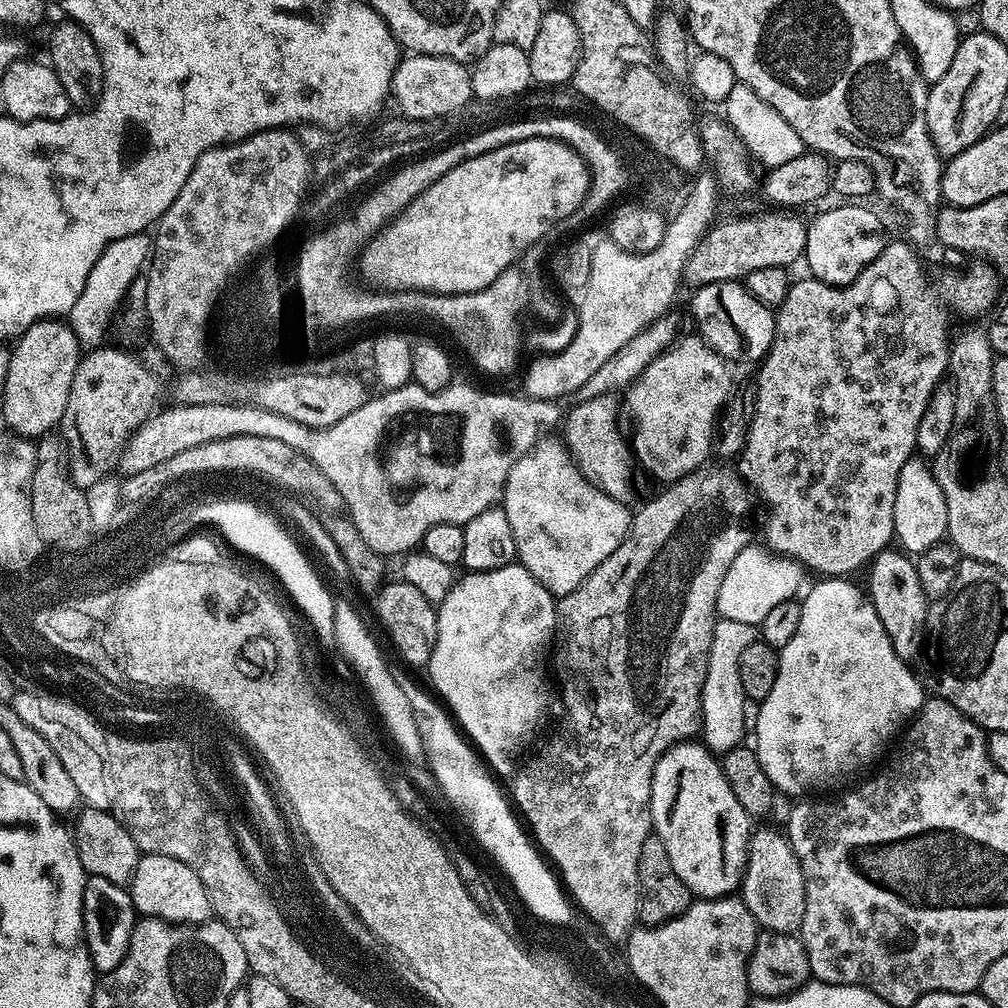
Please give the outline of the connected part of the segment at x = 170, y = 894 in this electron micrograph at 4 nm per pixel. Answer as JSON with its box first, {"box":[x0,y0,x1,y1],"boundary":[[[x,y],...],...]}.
{"box":[126,854,213,924],"boundary":[[[162,854],[141,855],[126,887],[137,913],[144,918],[153,916],[159,920],[171,920],[173,924],[202,924],[213,915],[202,878],[178,858]]]}

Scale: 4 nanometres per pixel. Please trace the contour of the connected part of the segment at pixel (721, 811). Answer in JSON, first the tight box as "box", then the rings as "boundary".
{"box":[650,743,754,900],"boundary":[[[703,743],[676,744],[662,754],[654,766],[650,806],[655,835],[662,838],[666,854],[670,854],[670,866],[674,866],[674,874],[686,882],[693,897],[718,900],[721,896],[733,895],[741,887],[754,824],[748,812],[742,810],[738,798],[734,798],[734,790],[730,790],[730,782],[726,782],[721,761]]]}

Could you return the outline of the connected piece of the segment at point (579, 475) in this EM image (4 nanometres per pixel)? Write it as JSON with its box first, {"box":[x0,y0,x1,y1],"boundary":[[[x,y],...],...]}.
{"box":[502,439,630,598],"boundary":[[[563,439],[536,441],[531,450],[510,470],[510,478],[506,478],[506,486],[502,497],[502,507],[506,518],[510,518],[510,530],[514,534],[516,560],[530,570],[532,577],[553,596],[559,598],[570,594],[590,573],[618,546],[628,538],[630,512],[625,505],[610,498],[596,484],[585,476],[583,469],[574,459]]]}

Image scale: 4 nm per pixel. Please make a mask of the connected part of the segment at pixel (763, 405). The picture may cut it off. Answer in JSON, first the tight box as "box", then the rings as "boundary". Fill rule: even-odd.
{"box":[738,243,1002,578],"boundary":[[[885,243],[882,254],[878,254],[878,258],[870,262],[870,266],[866,266],[866,270],[862,270],[862,274],[858,274],[858,278],[854,278],[854,282],[844,288],[833,288],[831,284],[815,278],[800,280],[797,284],[795,281],[775,313],[776,337],[772,339],[772,349],[759,365],[760,373],[756,376],[756,406],[751,409],[748,440],[739,453],[741,456],[738,472],[749,485],[752,483],[760,491],[761,498],[768,503],[768,508],[772,511],[768,516],[768,525],[764,528],[764,536],[768,539],[767,547],[777,554],[792,557],[805,569],[813,568],[816,572],[824,572],[820,574],[828,578],[847,577],[852,574],[848,572],[875,560],[879,552],[885,551],[893,543],[894,502],[899,471],[917,451],[916,435],[918,422],[922,422],[922,410],[926,410],[934,390],[948,372],[948,319],[951,318],[952,312],[957,312],[964,320],[972,320],[980,315],[983,317],[991,313],[996,299],[1000,297],[1002,280],[991,264],[972,262],[969,268],[964,268],[953,276],[931,280],[927,270],[920,268],[919,262],[912,257],[913,245],[908,244]]]}

